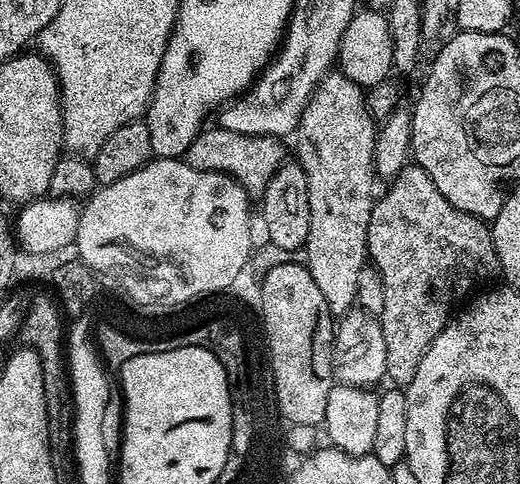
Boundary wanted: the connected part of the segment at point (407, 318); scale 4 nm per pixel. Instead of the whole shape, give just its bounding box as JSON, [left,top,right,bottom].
[367,165,499,385]

